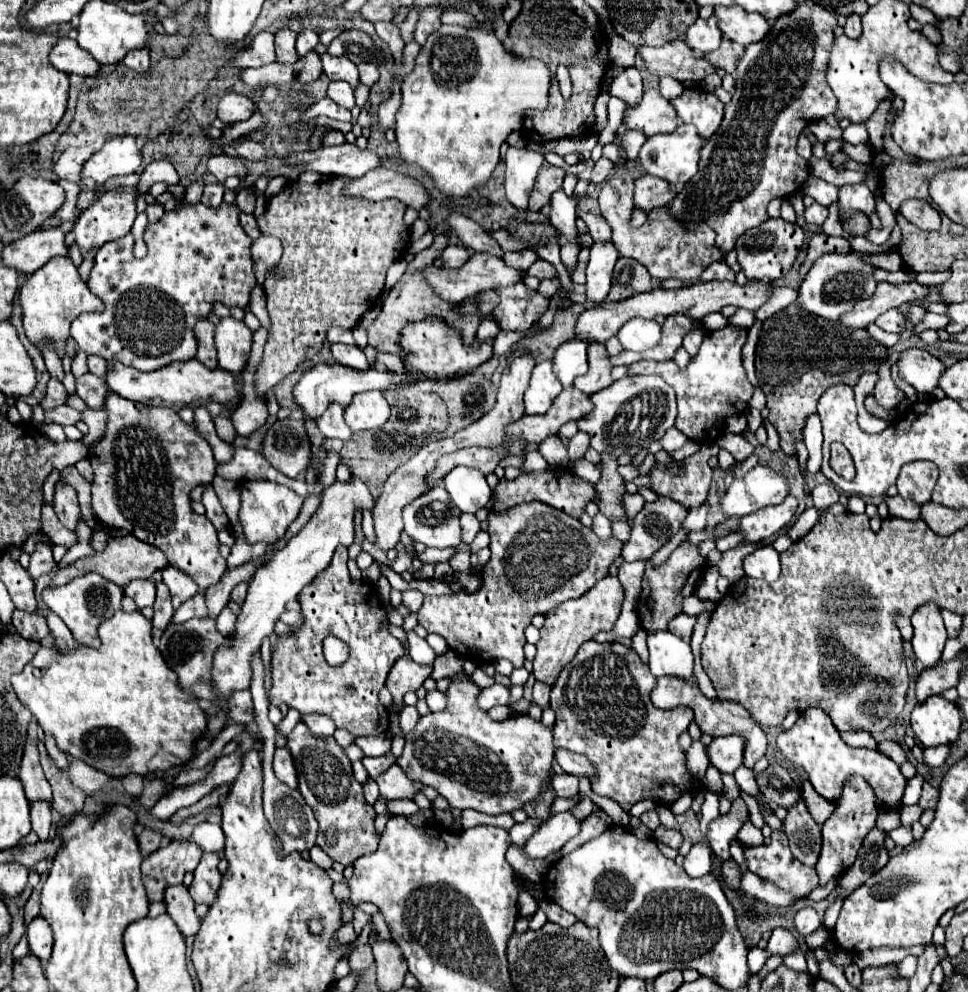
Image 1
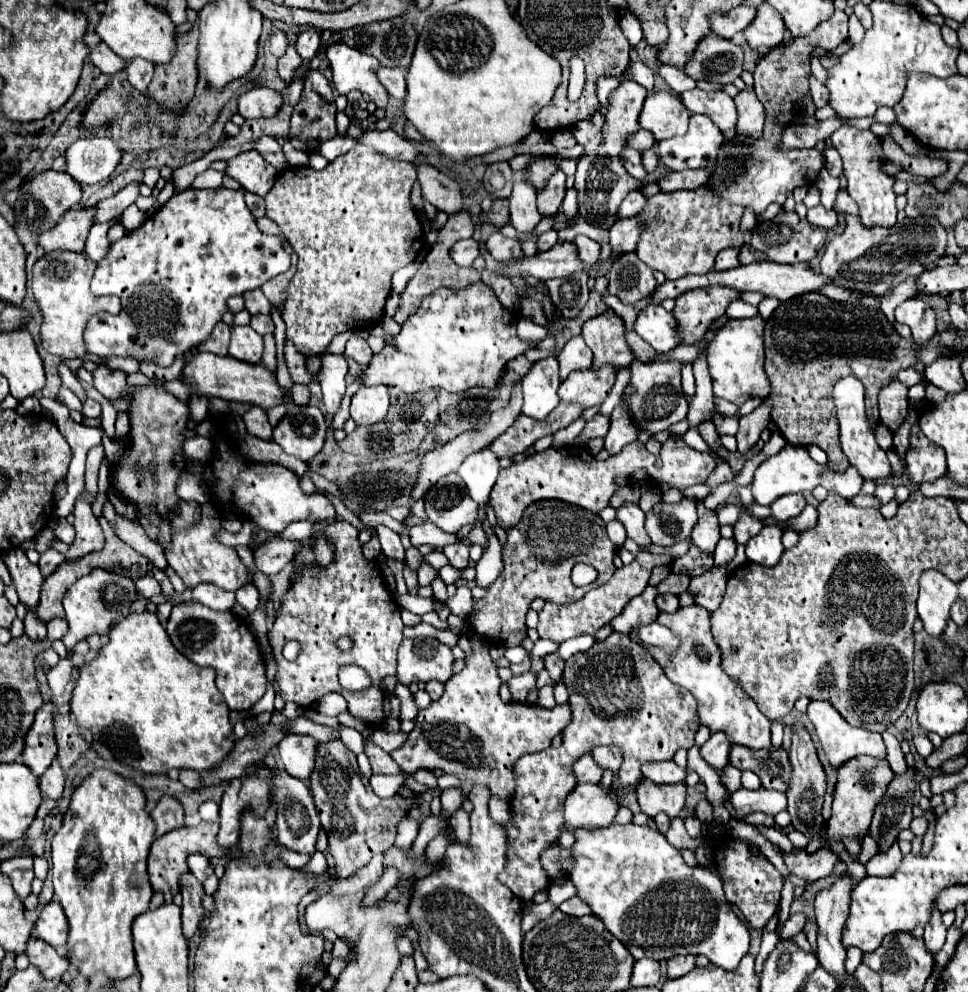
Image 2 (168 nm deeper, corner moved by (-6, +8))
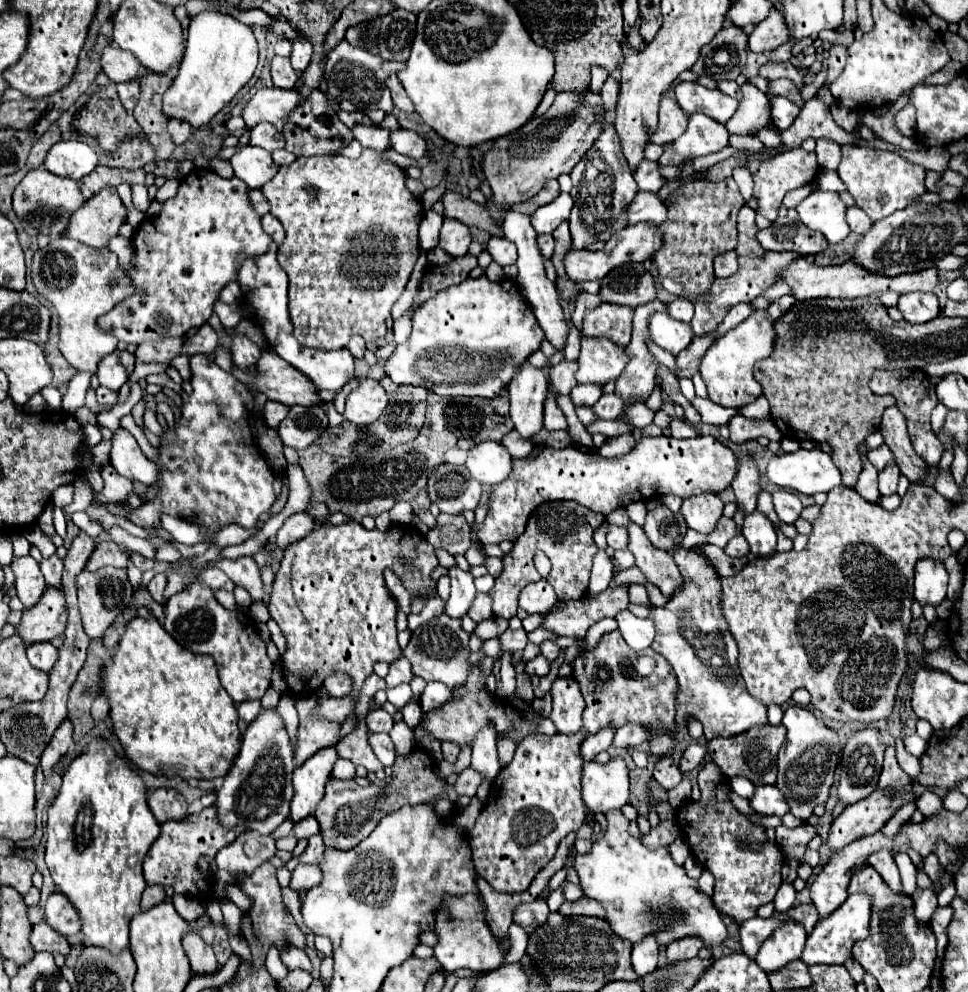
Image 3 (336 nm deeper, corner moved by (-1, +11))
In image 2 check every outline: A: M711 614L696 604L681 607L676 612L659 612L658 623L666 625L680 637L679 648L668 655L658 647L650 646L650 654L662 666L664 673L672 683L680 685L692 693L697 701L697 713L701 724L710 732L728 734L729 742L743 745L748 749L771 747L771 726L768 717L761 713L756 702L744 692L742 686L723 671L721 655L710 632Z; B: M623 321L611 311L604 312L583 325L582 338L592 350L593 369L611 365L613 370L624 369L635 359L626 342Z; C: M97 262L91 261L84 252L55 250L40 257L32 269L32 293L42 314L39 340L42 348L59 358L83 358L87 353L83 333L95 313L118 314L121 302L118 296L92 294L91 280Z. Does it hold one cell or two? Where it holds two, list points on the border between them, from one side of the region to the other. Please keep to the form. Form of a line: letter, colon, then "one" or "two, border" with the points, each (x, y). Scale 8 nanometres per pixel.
A: one
B: one
C: one

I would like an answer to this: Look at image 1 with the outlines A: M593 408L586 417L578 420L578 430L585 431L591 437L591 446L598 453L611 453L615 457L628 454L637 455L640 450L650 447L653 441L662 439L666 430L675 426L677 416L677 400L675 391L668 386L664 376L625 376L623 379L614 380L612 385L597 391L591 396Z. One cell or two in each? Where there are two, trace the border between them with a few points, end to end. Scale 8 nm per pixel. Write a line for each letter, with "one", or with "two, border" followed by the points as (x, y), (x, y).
A: one

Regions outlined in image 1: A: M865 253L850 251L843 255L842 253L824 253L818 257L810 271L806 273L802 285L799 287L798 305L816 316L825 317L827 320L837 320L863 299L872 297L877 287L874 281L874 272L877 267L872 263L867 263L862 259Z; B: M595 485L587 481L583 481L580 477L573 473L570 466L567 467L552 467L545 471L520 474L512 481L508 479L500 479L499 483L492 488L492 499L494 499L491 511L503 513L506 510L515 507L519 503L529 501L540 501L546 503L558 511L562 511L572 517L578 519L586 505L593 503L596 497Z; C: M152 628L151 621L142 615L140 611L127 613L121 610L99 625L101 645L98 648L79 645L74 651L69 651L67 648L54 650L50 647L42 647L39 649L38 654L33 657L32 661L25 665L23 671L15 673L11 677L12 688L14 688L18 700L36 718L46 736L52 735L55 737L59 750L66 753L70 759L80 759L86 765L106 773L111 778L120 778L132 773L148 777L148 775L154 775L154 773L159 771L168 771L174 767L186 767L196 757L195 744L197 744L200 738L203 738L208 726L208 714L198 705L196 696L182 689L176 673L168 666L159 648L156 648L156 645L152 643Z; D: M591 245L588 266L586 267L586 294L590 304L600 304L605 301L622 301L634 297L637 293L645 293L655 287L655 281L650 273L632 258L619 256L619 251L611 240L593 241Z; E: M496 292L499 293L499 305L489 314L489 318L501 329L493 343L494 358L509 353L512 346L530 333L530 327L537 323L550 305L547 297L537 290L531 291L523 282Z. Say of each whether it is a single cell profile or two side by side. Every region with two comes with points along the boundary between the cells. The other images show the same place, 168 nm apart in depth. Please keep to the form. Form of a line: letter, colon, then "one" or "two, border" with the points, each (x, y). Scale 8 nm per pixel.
A: one
B: one
C: one
D: two, border (620, 257), (612, 271), (606, 300)
E: two, border (529, 329), (515, 330), (501, 330)

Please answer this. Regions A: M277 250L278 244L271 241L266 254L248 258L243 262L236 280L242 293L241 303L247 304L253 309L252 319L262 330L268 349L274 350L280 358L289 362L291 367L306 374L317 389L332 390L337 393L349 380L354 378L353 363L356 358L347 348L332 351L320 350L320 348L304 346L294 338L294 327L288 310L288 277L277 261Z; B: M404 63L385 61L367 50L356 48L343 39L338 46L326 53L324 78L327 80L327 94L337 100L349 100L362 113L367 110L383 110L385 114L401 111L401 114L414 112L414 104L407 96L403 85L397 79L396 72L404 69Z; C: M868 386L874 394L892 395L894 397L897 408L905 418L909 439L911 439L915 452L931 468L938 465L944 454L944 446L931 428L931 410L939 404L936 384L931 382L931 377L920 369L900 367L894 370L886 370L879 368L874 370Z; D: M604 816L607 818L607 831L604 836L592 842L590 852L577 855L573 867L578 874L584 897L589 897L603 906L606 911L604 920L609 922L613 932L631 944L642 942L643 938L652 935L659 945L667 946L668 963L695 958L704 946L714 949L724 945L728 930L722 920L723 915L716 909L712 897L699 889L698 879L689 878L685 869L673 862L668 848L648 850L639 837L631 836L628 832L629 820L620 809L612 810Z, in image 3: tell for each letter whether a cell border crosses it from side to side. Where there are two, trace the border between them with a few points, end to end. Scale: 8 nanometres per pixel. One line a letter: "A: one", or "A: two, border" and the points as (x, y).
A: one
B: two, border (395, 73), (385, 83), (396, 109)
C: one
D: two, border (704, 945), (697, 936), (686, 936), (673, 940), (667, 946)

